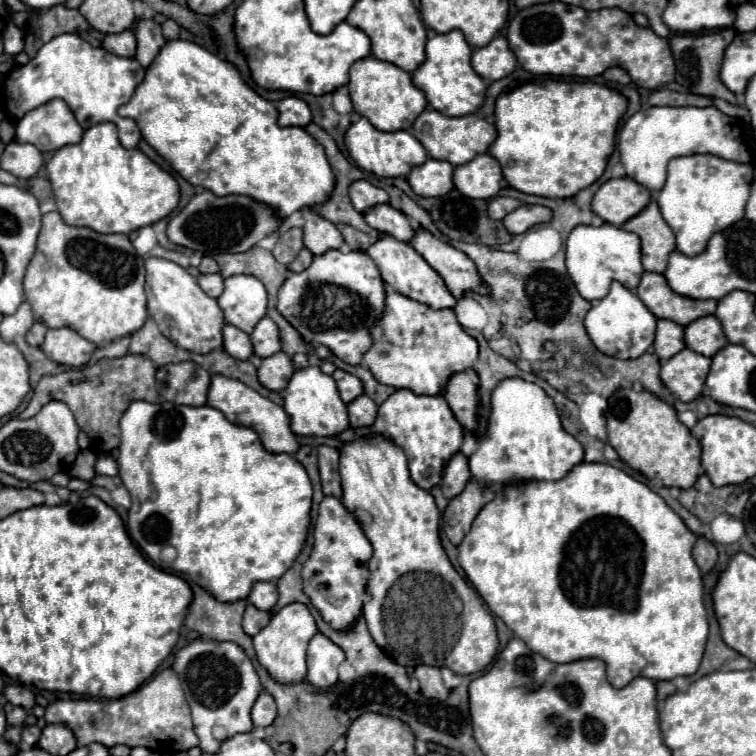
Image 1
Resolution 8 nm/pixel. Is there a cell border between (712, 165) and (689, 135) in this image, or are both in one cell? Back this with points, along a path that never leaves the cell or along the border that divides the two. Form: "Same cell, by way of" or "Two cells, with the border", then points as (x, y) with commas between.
Two cells, with the border (656, 194), (666, 183), (667, 167), (670, 160), (678, 156), (713, 154), (720, 158), (733, 160), (734, 162), (753, 163)

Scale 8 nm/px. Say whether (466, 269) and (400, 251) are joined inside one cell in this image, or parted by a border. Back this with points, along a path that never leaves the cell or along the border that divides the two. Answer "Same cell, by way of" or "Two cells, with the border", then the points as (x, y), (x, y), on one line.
Two cells, with the border (410, 243), (412, 248), (415, 248), (416, 252), (442, 276), (448, 290), (450, 290), (454, 298), (457, 298), (457, 301)

